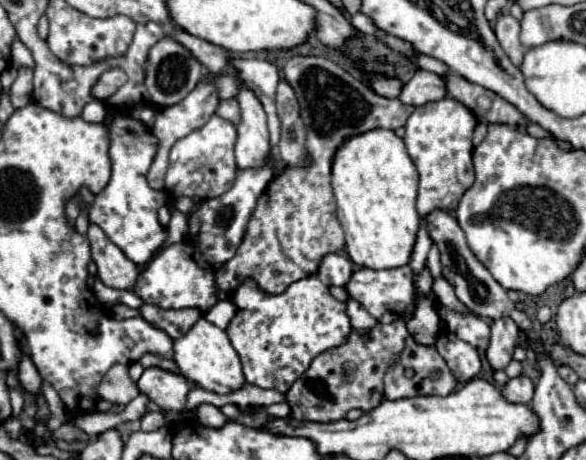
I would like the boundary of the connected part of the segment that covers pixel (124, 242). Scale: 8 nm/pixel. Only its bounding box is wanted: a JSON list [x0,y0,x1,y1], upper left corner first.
[100,113,168,265]

